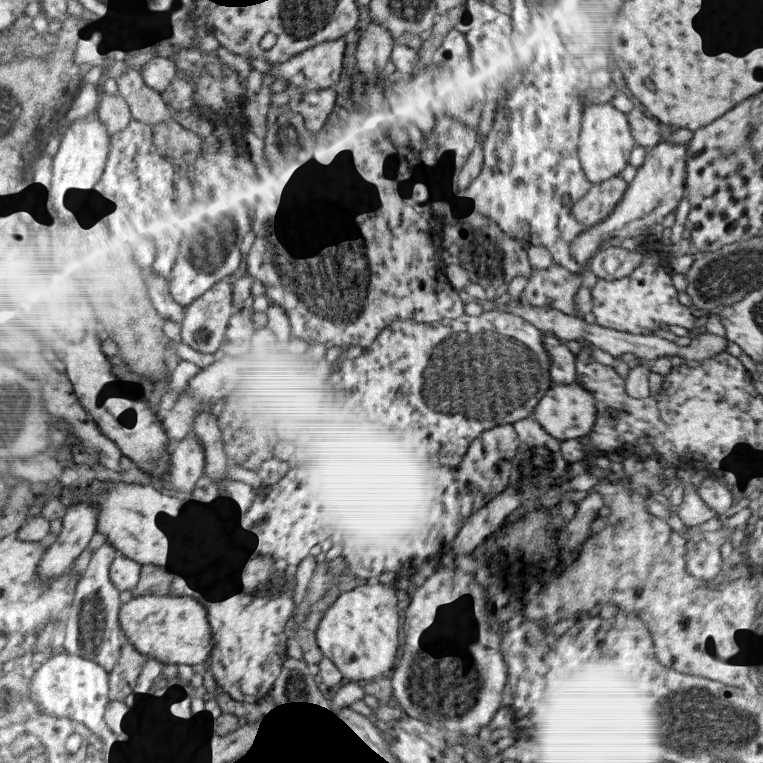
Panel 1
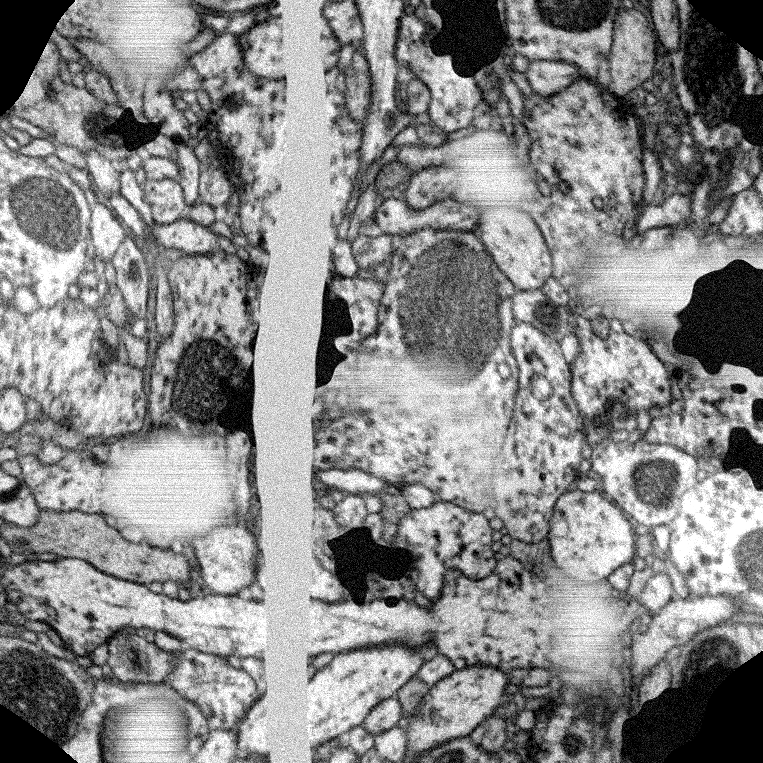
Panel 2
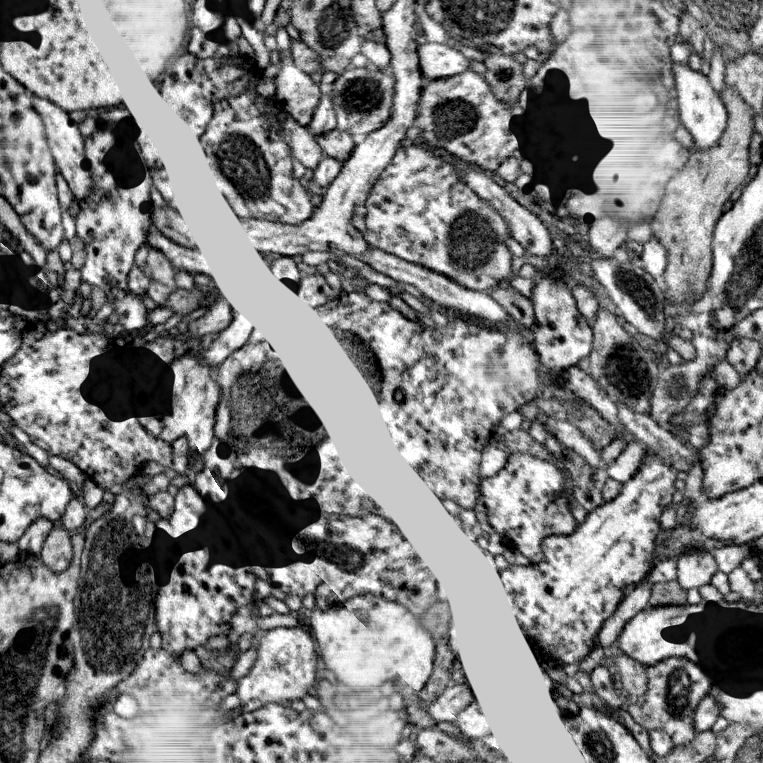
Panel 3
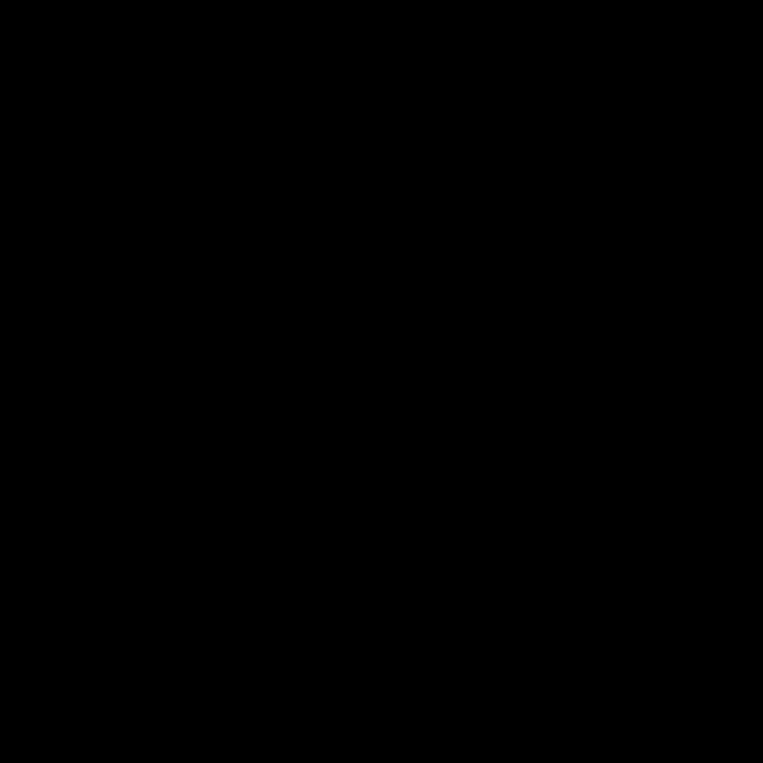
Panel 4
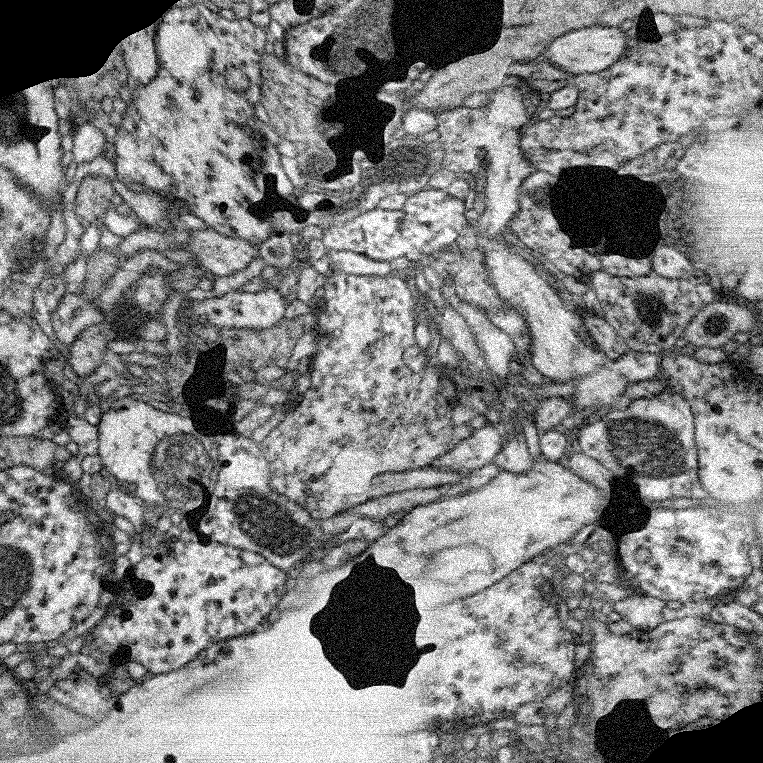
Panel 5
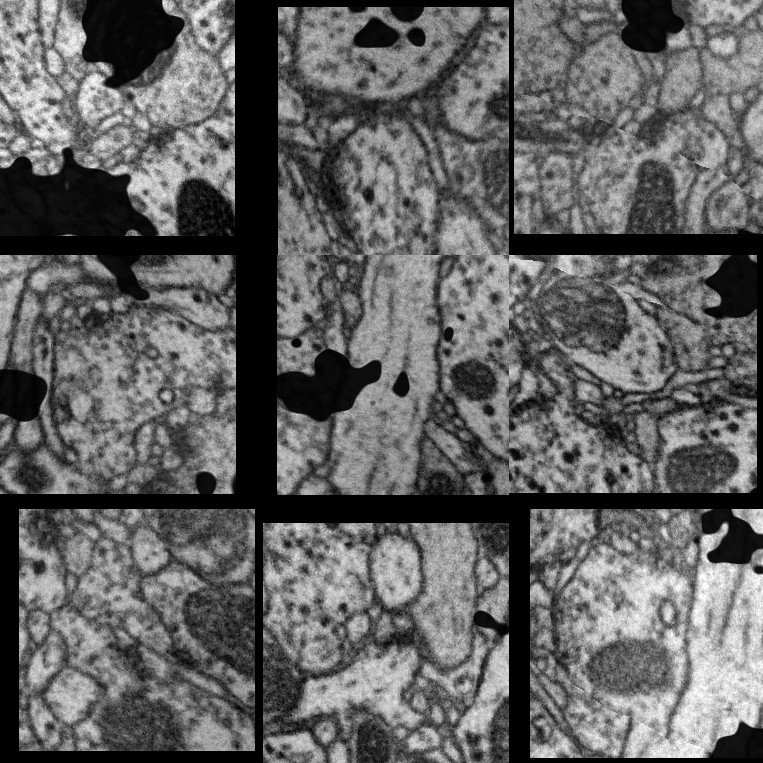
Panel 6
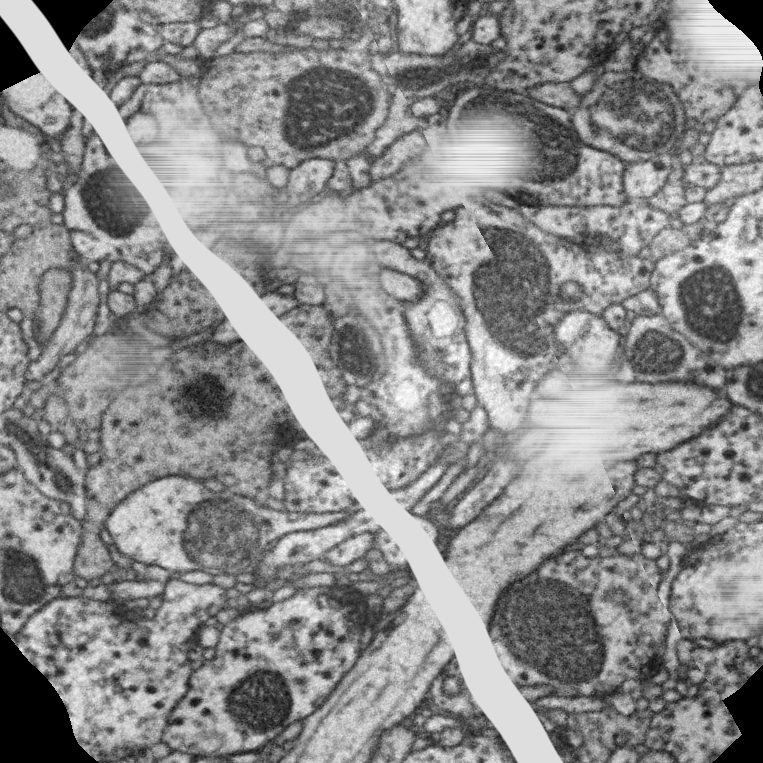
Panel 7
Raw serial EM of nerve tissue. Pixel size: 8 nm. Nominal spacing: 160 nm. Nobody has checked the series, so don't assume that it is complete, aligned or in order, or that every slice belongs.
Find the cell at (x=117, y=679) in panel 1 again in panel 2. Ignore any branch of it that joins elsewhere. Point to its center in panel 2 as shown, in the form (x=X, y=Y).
(x=492, y=733)

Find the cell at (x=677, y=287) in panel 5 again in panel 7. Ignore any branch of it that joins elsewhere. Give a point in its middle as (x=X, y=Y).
(x=634, y=228)

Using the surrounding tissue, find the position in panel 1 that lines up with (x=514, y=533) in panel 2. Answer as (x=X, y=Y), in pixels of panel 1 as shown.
(x=335, y=553)

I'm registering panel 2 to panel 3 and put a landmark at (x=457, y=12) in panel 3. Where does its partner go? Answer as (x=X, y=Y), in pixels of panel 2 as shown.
(x=67, y=201)

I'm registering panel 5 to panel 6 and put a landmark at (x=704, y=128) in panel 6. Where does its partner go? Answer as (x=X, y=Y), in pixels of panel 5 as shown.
(x=34, y=183)

